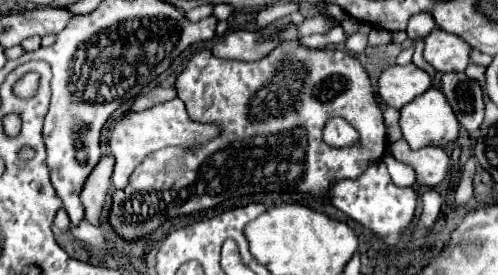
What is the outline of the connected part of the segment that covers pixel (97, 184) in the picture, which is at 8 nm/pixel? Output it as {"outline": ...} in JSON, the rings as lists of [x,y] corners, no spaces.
{"outline":[[[112,156],[100,158],[100,162],[94,166],[90,176],[86,178],[84,188],[80,190],[80,200],[82,200],[82,206],[84,206],[86,220],[90,224],[94,224],[94,226],[98,226],[100,210],[104,206],[104,198],[106,198],[108,188],[110,188],[112,166],[114,166],[114,158]]]}

